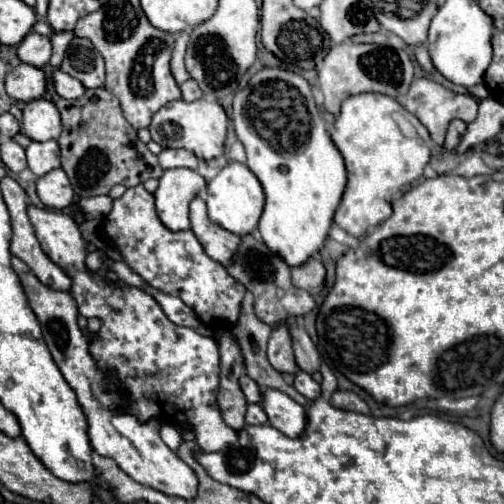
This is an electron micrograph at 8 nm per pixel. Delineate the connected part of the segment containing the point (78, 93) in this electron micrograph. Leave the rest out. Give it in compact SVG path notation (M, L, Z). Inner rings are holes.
M54 71L50 79L52 79L52 85L54 85L56 93L64 99L78 99L86 93L86 87L78 79L74 79L74 77L70 77L62 71Z

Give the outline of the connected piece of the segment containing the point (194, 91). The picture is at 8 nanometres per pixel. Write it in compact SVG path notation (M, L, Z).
M188 79L186 83L182 83L180 89L182 89L182 99L186 99L186 101L196 101L202 97L202 91L194 79Z

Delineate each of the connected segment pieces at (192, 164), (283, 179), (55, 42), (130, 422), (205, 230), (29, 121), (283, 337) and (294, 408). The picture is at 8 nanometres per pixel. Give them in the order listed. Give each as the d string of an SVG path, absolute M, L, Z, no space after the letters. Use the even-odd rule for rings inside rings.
M164 149L158 155L158 161L160 161L162 169L172 169L172 167L196 169L202 165L202 159L198 159L194 153L190 153L186 149Z
M284 69L258 71L250 79L250 83L234 97L232 123L238 139L246 149L246 165L258 177L266 193L264 213L258 223L258 231L264 243L290 267L306 265L316 255L316 251L324 247L330 227L334 223L334 213L346 189L346 169L342 163L342 155L338 155L338 149L334 147L330 135L324 129L324 119L314 105L308 81Z
M64 31L64 33L54 33L52 35L52 59L50 59L50 65L56 69L56 67L60 67L60 63L62 63L62 59L64 59L64 53L66 53L66 49L68 49L68 45L70 45L70 41L74 39L76 35L74 35L74 31Z
M12 255L12 267L16 275L20 277L20 283L26 291L28 303L34 309L40 325L42 325L42 335L48 343L48 349L62 371L64 379L70 383L70 387L76 391L78 403L84 409L84 415L88 419L88 435L94 451L106 457L114 457L118 465L138 483L152 487L164 495L170 497L180 497L180 499L196 499L198 493L198 477L196 473L178 459L178 455L162 443L158 431L160 431L160 421L152 419L148 423L138 423L134 415L122 413L124 401L108 393L108 377L102 375L102 371L96 367L88 353L88 339L80 331L76 317L78 309L74 303L74 297L68 295L68 291L56 291L46 287L44 283L38 281L38 277L32 273L30 267L20 261L18 257Z
M196 197L190 203L190 221L192 221L194 235L202 243L204 251L208 253L208 257L218 261L220 265L228 267L234 261L236 249L242 243L240 237L230 233L230 231L226 231L226 229L222 229L220 225L212 223L208 219L208 213L206 213L206 203L200 197Z
M36 99L26 103L22 109L22 129L32 141L50 141L58 139L62 133L62 121L58 107L48 99Z
M278 323L268 341L268 361L280 373L298 373L290 329Z
M264 391L262 407L268 415L268 423L290 437L304 435L306 429L306 409L280 391Z

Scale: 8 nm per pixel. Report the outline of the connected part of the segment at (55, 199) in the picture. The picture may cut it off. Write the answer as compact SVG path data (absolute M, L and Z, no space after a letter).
M54 169L36 181L40 201L50 209L66 209L74 199L74 189L62 169Z

